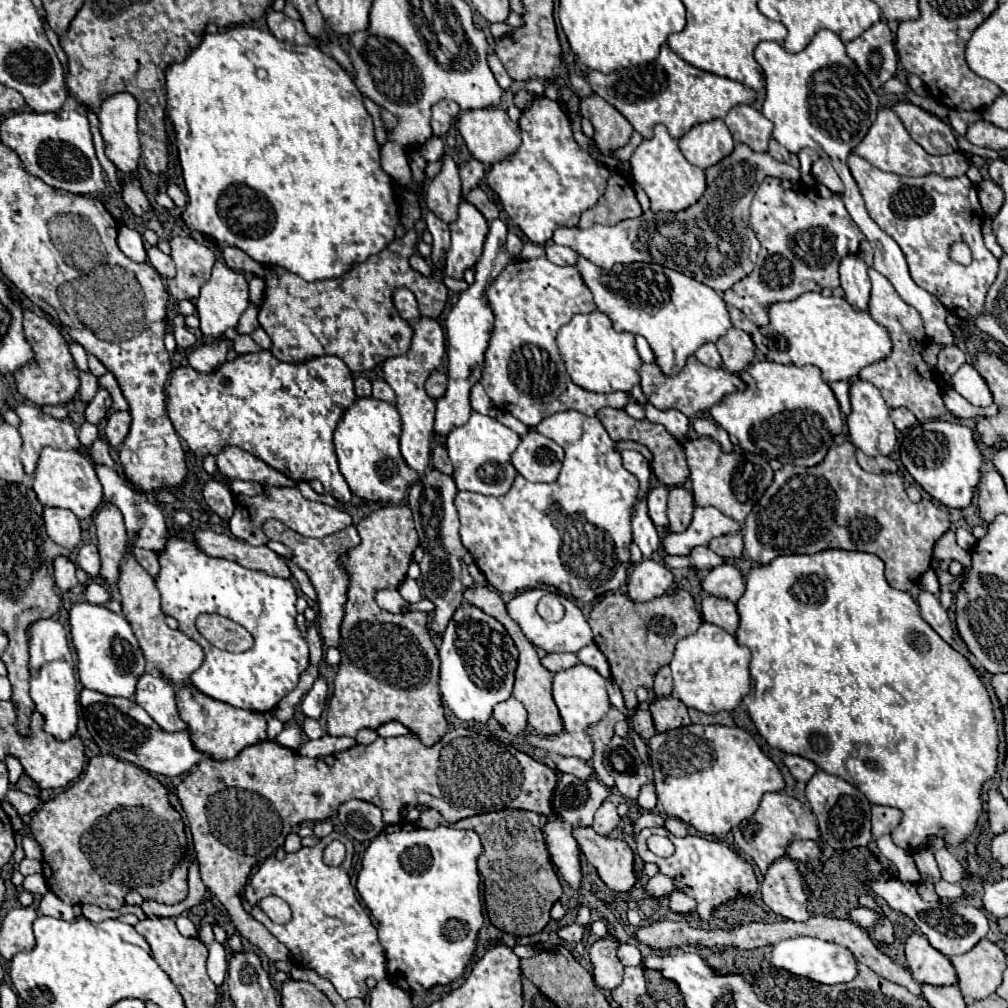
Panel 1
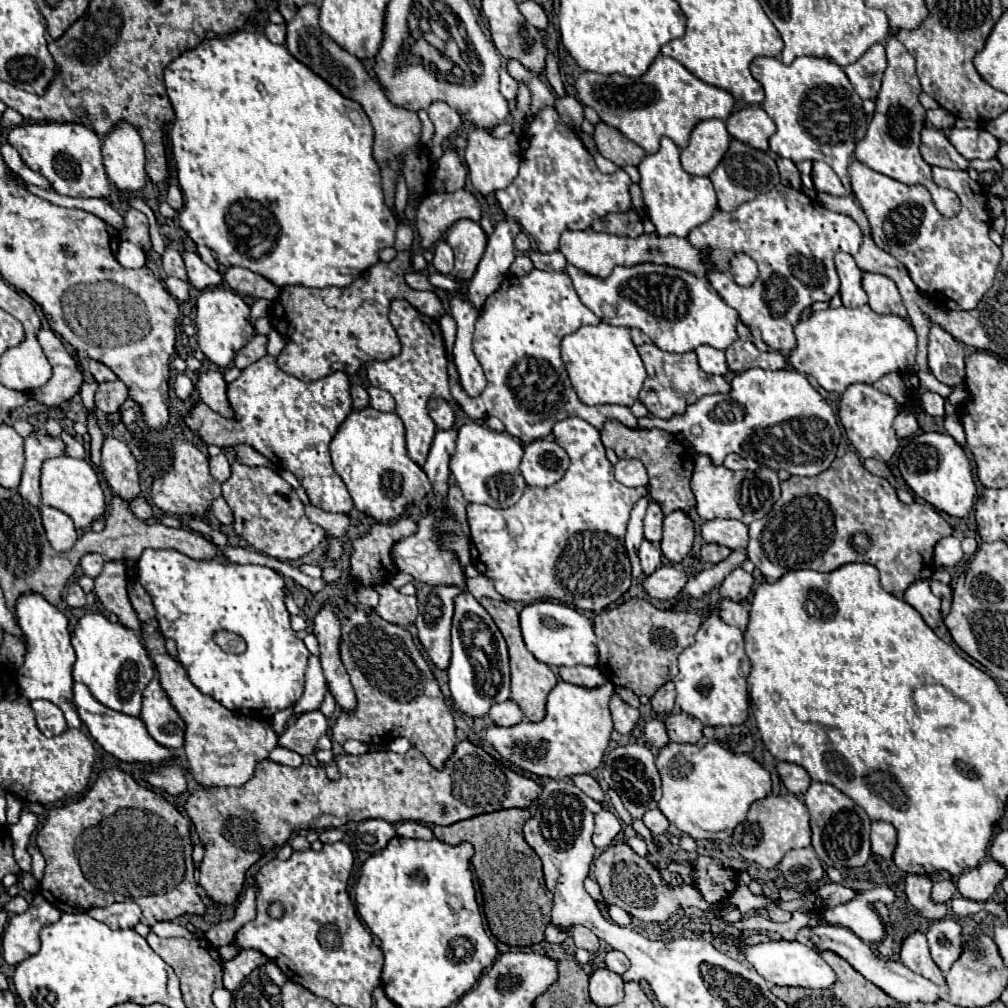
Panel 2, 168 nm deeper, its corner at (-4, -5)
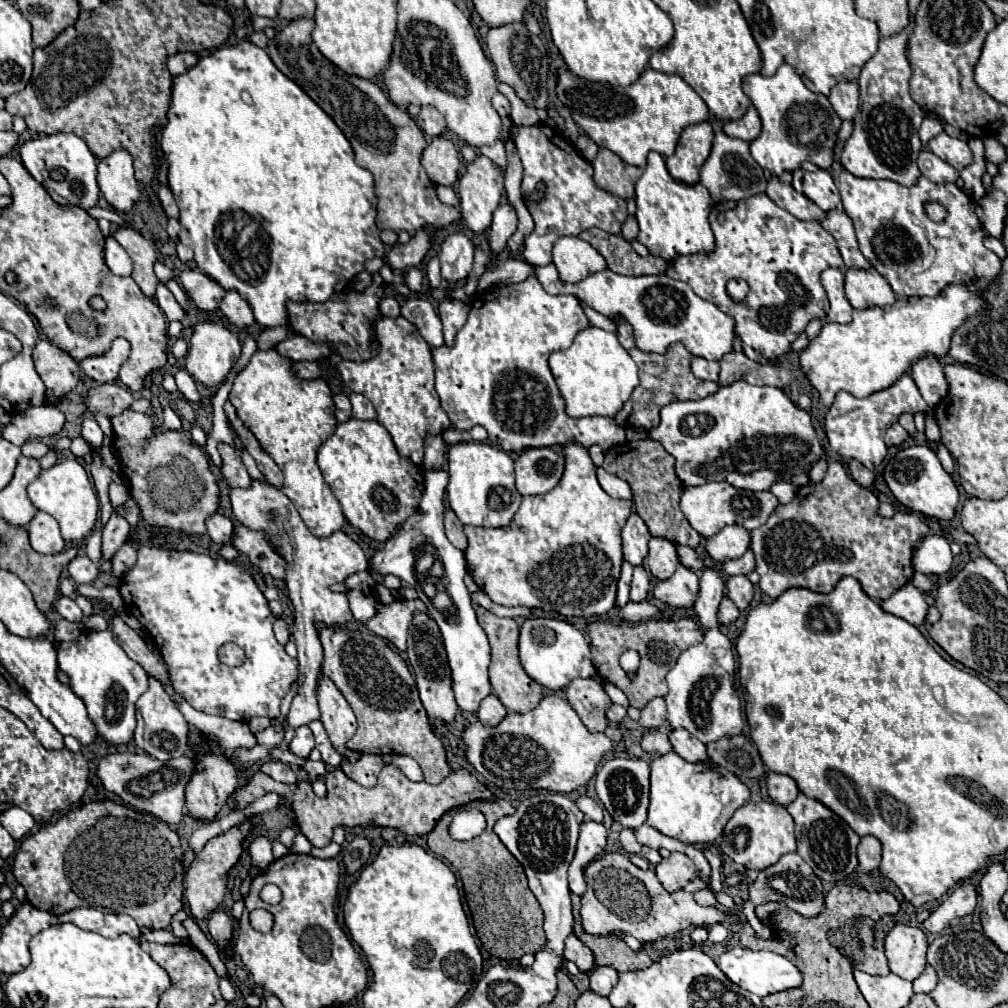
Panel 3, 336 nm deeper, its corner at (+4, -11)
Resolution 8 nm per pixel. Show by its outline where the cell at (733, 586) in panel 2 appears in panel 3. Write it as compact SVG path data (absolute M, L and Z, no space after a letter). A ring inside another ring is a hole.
M730 576L726 580L726 588L728 588L728 596L740 610L746 610L750 606L754 598L754 586L746 576Z

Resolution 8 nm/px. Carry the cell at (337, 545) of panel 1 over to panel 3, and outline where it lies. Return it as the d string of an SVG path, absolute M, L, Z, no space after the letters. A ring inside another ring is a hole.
M320 678L318 686L318 706L320 706L320 722L324 724L328 738L338 754L346 758L346 762L356 762L362 754L352 752L346 748L346 742L356 732L356 716L346 702L346 698L340 694L340 690L328 680Z

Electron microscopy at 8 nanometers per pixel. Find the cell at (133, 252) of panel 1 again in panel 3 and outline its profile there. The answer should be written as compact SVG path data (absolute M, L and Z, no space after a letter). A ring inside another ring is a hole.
M112 236L106 238L104 258L106 258L106 264L108 264L112 274L116 274L116 276L130 276L132 274L132 260L130 260L130 256L126 254L126 250Z

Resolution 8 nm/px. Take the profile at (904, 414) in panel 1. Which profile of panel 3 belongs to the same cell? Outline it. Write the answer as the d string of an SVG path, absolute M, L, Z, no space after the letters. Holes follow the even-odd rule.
M896 422L886 432L886 446L900 446L906 440L906 436L908 436L908 432Z

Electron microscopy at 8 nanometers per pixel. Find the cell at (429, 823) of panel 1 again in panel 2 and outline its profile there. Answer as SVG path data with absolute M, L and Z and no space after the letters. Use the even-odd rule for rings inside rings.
M500 810L480 814L450 826L434 824L432 830L438 840L458 844L462 840L474 844L474 870L482 886L484 914L492 934L508 946L532 946L544 940L544 930L550 924L554 896L546 890L542 862L538 854L522 838L522 826L530 820L528 810Z

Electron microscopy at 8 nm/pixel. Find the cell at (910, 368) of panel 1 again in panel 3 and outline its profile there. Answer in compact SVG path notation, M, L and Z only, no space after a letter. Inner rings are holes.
M848 268L844 274L844 290L852 308L888 306L896 302L890 284L874 268Z

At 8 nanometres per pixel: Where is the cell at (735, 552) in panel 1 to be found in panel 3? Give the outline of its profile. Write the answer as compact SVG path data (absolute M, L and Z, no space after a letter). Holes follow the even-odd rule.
M676 546L676 554L678 554L678 560L680 564L684 564L686 568L698 572L698 570L704 570L704 562L702 558L698 556L698 552L690 546Z

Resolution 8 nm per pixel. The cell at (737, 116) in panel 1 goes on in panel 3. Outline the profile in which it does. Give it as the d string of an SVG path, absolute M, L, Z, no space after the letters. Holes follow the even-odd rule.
M750 106L740 120L732 120L724 124L724 132L730 138L740 138L746 142L752 142L754 138L758 138L760 130L762 130L762 124L760 124L760 116L754 106Z

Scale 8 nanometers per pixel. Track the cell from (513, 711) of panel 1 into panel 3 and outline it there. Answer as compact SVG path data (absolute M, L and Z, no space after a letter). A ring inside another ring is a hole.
M494 694L486 696L486 700L482 700L482 704L478 708L478 720L484 726L496 726L504 716L506 716L506 708Z

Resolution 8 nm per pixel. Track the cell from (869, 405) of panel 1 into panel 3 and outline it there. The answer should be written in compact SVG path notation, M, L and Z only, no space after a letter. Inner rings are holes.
M904 374L896 384L892 384L886 390L874 392L868 398L854 398L848 392L838 392L834 404L830 406L828 414L826 414L826 436L830 446L846 460L854 458L858 462L862 462L866 468L874 470L876 466L880 466L880 462L886 456L886 444L884 444L884 434L886 430L898 422L900 414L928 414L930 408L926 404L926 400L922 398L920 390L916 388L914 380Z

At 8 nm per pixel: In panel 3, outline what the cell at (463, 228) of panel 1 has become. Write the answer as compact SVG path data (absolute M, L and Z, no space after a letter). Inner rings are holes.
M452 232L440 246L440 264L442 264L442 278L446 282L466 280L472 272L474 262L474 246L462 232Z

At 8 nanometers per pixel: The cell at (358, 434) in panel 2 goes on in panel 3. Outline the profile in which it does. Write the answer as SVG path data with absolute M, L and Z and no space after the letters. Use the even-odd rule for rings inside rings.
M350 418L338 424L334 434L318 450L318 466L326 484L338 498L346 520L376 542L386 542L418 510L424 472L420 466L402 458L386 428L376 422Z

